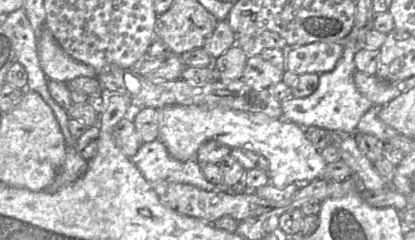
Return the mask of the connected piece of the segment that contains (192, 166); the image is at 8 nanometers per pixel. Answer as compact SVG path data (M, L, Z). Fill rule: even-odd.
M159 140L142 143L137 153L130 158L147 182L152 185L163 182L184 183L206 191L231 191L234 187L214 185L206 180L202 165L196 158L179 161L172 157Z

